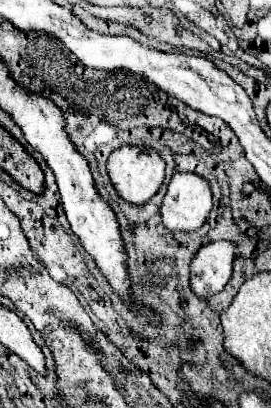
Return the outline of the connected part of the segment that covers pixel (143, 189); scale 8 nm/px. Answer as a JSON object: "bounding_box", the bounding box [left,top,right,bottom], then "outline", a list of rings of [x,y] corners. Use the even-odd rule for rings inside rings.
{"bounding_box":[106,146,164,206],"outline":[[[122,146],[122,148],[114,150],[108,156],[106,170],[108,170],[110,182],[116,188],[118,196],[136,206],[146,204],[164,182],[164,160],[160,158],[160,154],[156,150],[152,150],[148,146]]]}

